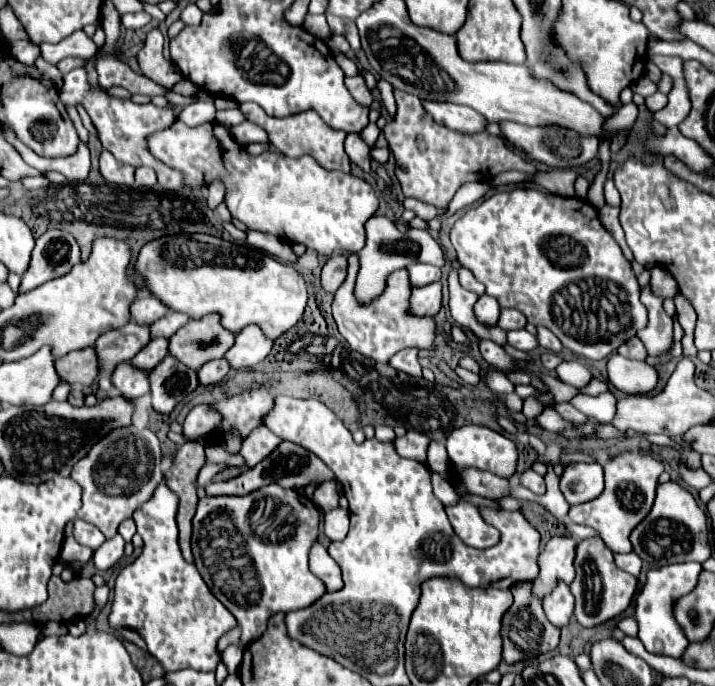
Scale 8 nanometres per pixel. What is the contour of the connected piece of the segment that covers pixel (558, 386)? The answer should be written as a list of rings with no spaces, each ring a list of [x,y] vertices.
[[[536,373],[536,375],[549,388],[553,394],[554,400],[557,403],[569,402],[574,396],[579,394],[579,389],[569,384],[563,383],[560,380],[549,377],[548,375],[542,373]]]

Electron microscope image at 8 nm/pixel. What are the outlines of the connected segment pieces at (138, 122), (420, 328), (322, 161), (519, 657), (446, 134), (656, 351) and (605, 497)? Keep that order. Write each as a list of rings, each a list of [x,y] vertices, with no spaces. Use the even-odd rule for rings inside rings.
[[[83,67],[69,71],[63,81],[65,83],[63,83],[61,91],[59,91],[61,101],[65,105],[81,105],[89,113],[93,125],[99,131],[99,139],[103,143],[103,149],[107,149],[117,161],[129,163],[133,167],[147,165],[147,167],[155,169],[157,179],[159,179],[159,185],[163,189],[177,191],[177,189],[181,189],[185,185],[181,173],[179,171],[173,171],[171,167],[165,167],[165,163],[161,163],[159,159],[153,159],[153,155],[149,153],[149,147],[147,147],[147,137],[149,135],[153,135],[157,131],[163,131],[165,127],[171,127],[173,125],[175,113],[171,109],[161,109],[161,107],[155,107],[155,105],[137,105],[131,99],[111,97],[103,87],[99,87],[99,85],[93,87],[89,83],[87,71]]]
[[[355,253],[349,255],[349,271],[343,285],[335,291],[333,299],[333,319],[339,333],[349,343],[349,347],[365,357],[371,357],[379,363],[389,363],[389,359],[407,347],[417,349],[435,349],[435,321],[433,317],[415,317],[409,313],[409,295],[411,283],[409,273],[397,271],[389,275],[385,291],[369,303],[359,303],[355,297],[355,279],[359,271],[359,259]]]
[[[241,103],[239,109],[247,115],[247,119],[259,127],[263,127],[269,133],[269,143],[285,153],[287,157],[301,157],[309,155],[317,159],[317,163],[325,169],[337,169],[337,171],[349,171],[349,157],[343,151],[343,141],[345,141],[345,131],[335,131],[331,129],[315,111],[305,111],[301,115],[291,115],[289,119],[273,119],[271,115],[265,115],[265,111],[257,103]]]
[[[517,583],[511,587],[513,591],[513,605],[503,617],[501,637],[503,637],[503,661],[505,663],[517,663],[517,661],[531,661],[537,659],[543,653],[553,651],[559,645],[559,629],[549,623],[549,619],[543,613],[543,607],[539,599],[531,595],[531,583]]]
[[[395,91],[397,115],[395,121],[383,127],[383,135],[389,143],[389,149],[395,155],[397,167],[395,175],[401,183],[403,195],[429,203],[433,207],[445,207],[457,193],[463,183],[469,181],[491,181],[497,173],[519,169],[519,171],[537,171],[531,163],[511,151],[501,137],[489,133],[461,135],[449,131],[433,121],[433,117],[423,109],[421,101],[415,95],[405,91]]]
[[[649,287],[641,293],[641,303],[647,307],[647,325],[637,331],[637,337],[643,341],[647,355],[661,357],[669,353],[673,345],[673,319],[663,311],[663,301],[651,293]]]
[[[623,451],[611,457],[605,465],[603,493],[589,503],[571,506],[568,516],[573,523],[593,527],[613,553],[629,553],[633,549],[629,541],[629,533],[651,511],[651,505],[655,501],[657,479],[661,473],[663,473],[663,461],[659,457]]]

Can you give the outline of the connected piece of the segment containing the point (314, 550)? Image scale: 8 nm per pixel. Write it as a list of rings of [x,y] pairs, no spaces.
[[[319,541],[309,551],[309,569],[323,579],[323,583],[327,585],[327,591],[339,591],[343,587],[339,565],[331,559],[331,555],[327,553],[327,547],[323,547]]]

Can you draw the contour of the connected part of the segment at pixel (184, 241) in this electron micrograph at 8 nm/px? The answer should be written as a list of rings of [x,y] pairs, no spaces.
[[[169,235],[151,241],[141,249],[135,269],[143,277],[145,287],[169,309],[187,313],[191,319],[201,319],[207,313],[221,313],[223,327],[233,333],[239,333],[243,327],[255,323],[269,339],[277,339],[303,317],[307,305],[307,283],[293,265],[279,263],[261,249],[235,245],[211,235]]]

